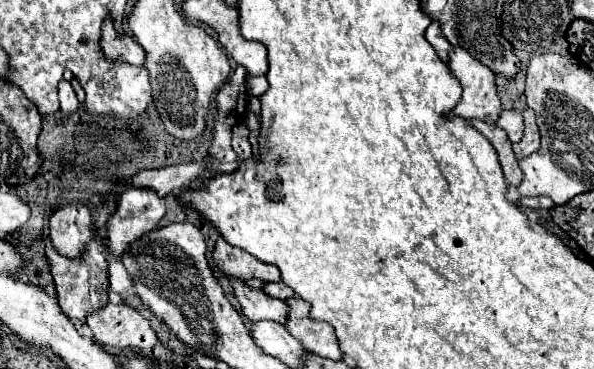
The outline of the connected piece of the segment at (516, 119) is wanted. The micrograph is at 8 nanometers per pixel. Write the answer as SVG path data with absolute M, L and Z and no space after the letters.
M515 109L501 111L501 117L497 119L497 123L501 125L501 129L507 133L507 137L513 143L523 137L523 117L519 111L515 111Z

